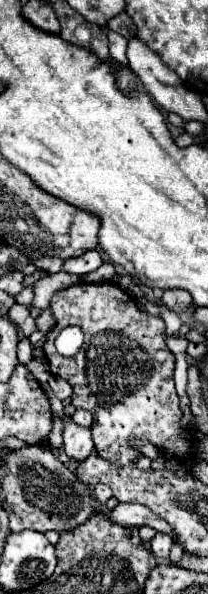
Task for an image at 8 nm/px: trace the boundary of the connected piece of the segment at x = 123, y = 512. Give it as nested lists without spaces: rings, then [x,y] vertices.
[[[118,503],[114,509],[110,511],[102,511],[102,515],[106,515],[106,519],[116,521],[118,525],[124,527],[140,527],[140,525],[148,525],[160,533],[170,533],[170,525],[166,521],[162,521],[160,517],[156,517],[148,507],[144,505],[136,505],[136,503]]]

